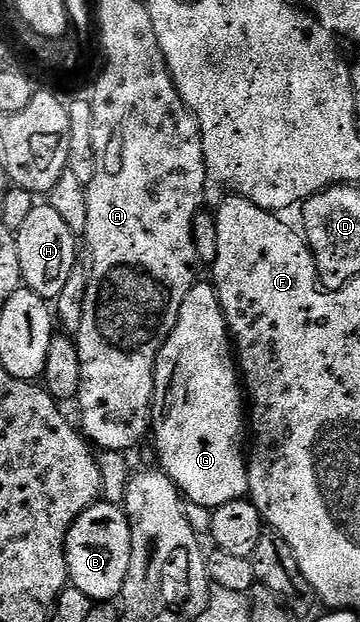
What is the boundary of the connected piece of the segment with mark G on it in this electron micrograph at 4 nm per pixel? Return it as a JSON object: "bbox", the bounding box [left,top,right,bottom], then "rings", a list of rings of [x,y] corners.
{"bbox":[151,280,248,508],"rings":[[[199,280],[191,287],[190,292],[185,296],[185,300],[181,304],[181,312],[177,316],[177,324],[173,328],[171,335],[165,340],[165,344],[157,356],[155,395],[151,401],[151,434],[153,439],[155,438],[155,450],[159,453],[160,463],[158,462],[158,465],[163,473],[168,474],[175,481],[175,487],[179,489],[179,493],[183,495],[188,503],[195,506],[214,508],[224,506],[230,502],[238,502],[247,494],[248,459],[245,457],[245,442],[243,446],[243,434],[245,438],[245,398],[241,393],[241,378],[237,373],[237,358],[233,353],[231,332],[227,328],[227,321],[221,308],[221,300],[210,281],[203,282],[203,280]]]}

